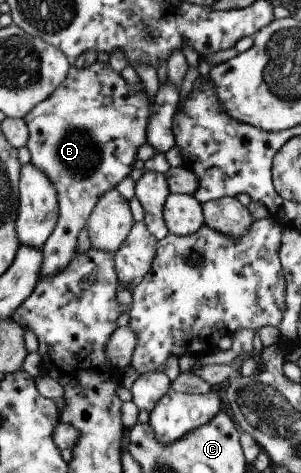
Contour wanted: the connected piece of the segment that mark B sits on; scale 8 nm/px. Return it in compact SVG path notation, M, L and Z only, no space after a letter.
M97 61L95 65L85 69L77 69L73 65L69 77L58 91L24 118L30 132L27 147L31 151L32 163L41 171L45 171L47 177L53 181L58 191L60 205L57 228L43 249L40 281L55 277L71 264L78 254L79 235L88 227L99 199L116 189L115 187L119 187L119 183L129 177L129 173L133 171L139 149L148 143L147 125L157 100L157 98L151 99L145 91L131 91L121 73L117 73L111 65Z

